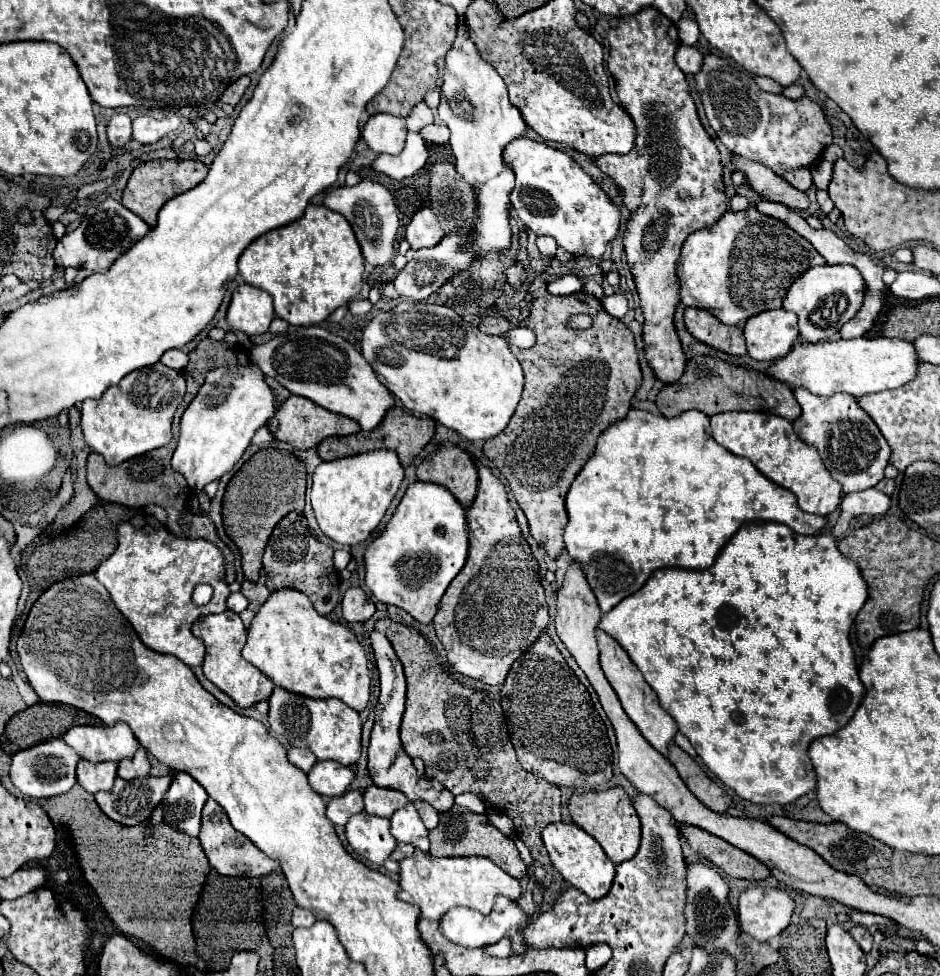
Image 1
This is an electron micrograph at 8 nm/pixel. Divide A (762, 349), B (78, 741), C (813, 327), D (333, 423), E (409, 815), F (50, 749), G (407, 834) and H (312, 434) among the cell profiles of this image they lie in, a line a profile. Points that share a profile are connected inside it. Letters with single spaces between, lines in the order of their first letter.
A
B
C
D H
E G
F

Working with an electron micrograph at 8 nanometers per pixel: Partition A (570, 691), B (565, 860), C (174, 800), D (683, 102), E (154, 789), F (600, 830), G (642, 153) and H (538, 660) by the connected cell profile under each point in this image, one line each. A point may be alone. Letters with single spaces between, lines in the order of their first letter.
A H
B
C
D G
E
F

